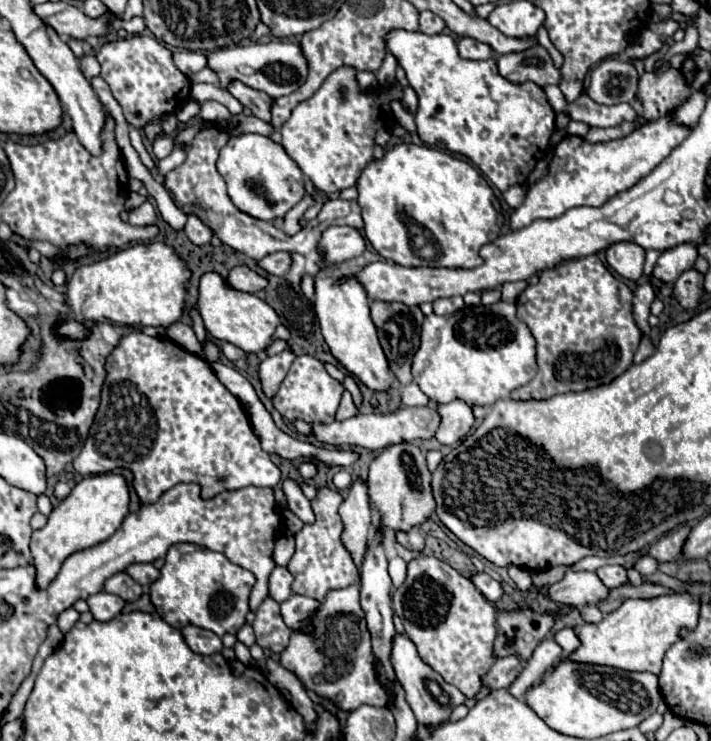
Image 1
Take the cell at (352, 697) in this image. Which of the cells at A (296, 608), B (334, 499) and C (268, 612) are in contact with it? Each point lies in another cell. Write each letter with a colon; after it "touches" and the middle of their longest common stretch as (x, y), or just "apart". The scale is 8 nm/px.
A: touches (311, 615)
B: touches (338, 589)
C: touches (288, 642)

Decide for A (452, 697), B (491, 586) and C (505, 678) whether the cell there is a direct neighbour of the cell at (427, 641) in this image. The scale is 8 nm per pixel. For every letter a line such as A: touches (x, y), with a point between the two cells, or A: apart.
A: touches (432, 668)
B: touches (481, 592)
C: touches (488, 671)

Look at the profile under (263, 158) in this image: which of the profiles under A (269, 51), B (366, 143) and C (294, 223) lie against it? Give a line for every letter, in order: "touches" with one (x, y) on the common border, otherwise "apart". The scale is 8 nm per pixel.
A: apart
B: touches (293, 160)
C: touches (292, 207)

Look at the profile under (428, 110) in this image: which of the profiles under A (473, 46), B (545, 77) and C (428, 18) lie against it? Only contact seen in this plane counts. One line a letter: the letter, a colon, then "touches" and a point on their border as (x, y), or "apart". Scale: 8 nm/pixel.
A: touches (469, 58)
B: touches (511, 80)
C: touches (430, 34)

